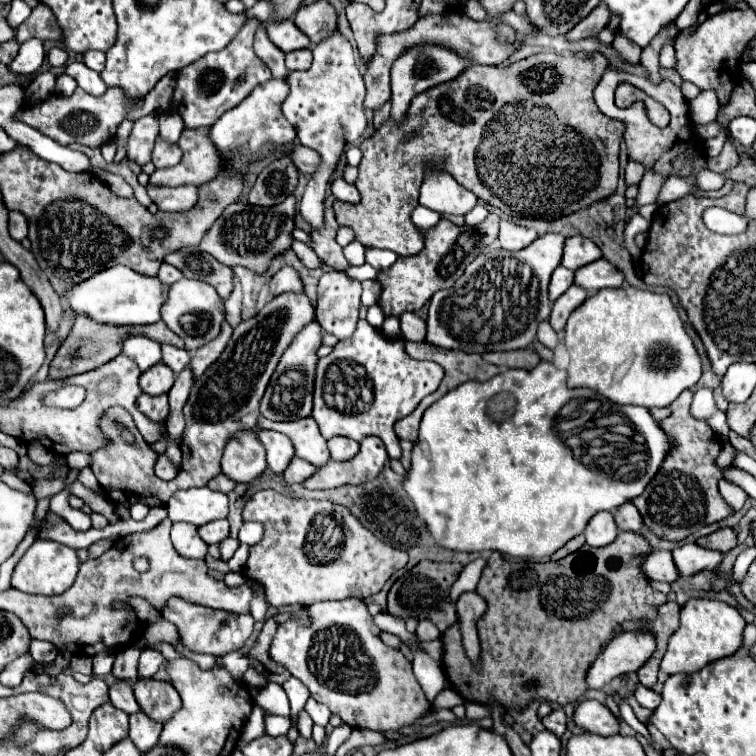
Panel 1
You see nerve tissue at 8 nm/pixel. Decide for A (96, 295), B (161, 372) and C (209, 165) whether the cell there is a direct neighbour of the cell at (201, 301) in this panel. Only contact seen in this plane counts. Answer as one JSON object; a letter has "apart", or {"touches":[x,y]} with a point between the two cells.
{"A":{"touches":[164,302]},"B":"apart","C":"apart"}

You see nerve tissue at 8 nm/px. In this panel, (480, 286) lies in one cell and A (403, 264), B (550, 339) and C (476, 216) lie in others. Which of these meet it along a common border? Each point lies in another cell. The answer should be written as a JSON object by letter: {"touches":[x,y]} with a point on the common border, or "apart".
{"A":{"touches":[460,275]},"B":{"touches":[538,327]},"C":"apart"}

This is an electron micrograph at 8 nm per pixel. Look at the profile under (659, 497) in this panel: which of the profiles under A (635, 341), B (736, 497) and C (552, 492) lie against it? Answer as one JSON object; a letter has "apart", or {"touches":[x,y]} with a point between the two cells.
{"A":{"touches":[677,396]},"B":{"touches":[722,497]},"C":{"touches":[662,461]}}

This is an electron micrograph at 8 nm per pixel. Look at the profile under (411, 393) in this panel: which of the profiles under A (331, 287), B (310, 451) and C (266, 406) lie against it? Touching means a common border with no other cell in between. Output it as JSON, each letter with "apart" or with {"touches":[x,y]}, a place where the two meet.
{"A":{"touches":[353,334]},"B":{"touches":[318,427]},"C":{"touches":[312,386]}}

